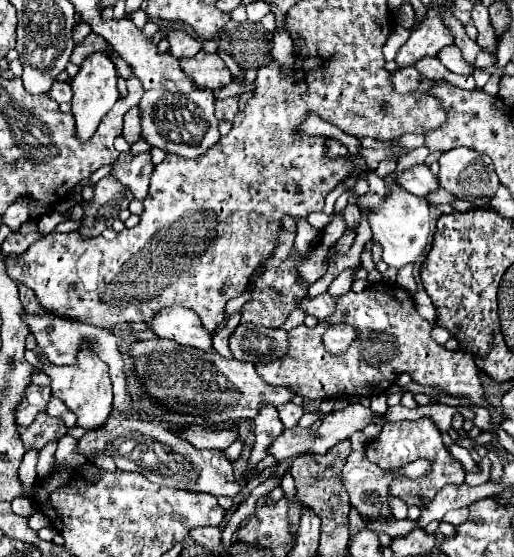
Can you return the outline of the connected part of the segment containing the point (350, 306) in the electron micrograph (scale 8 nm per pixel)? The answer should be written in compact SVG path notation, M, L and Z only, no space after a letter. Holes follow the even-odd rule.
M379 282L379 284L371 284L369 288L365 288L363 292L355 294L355 292L347 292L343 296L335 298L337 302L337 310L335 314L331 314L327 320L319 322L315 328L307 328L305 324L291 328L287 332L287 352L283 354L283 358L269 362L269 364L257 364L257 374L271 386L285 386L291 392L309 398L309 400L327 400L333 396L375 396L379 392L389 390L389 386L395 382L403 372L407 372L416 383L424 386L440 387L445 392L449 392L451 396L459 396L459 398L469 398L473 404L485 406L491 410L491 406L485 402L483 398L483 386L479 382L479 372L475 366L475 360L471 358L471 354L467 352L449 352L443 346L439 346L435 340L431 340L431 326L425 318L419 316L413 296L409 292L405 292L399 284L391 284L391 282ZM331 322L347 322L355 328L359 328L359 338L351 344L351 350L347 350L347 354L339 356L339 358L331 358L327 354L327 350L323 350L323 330L331 324Z

